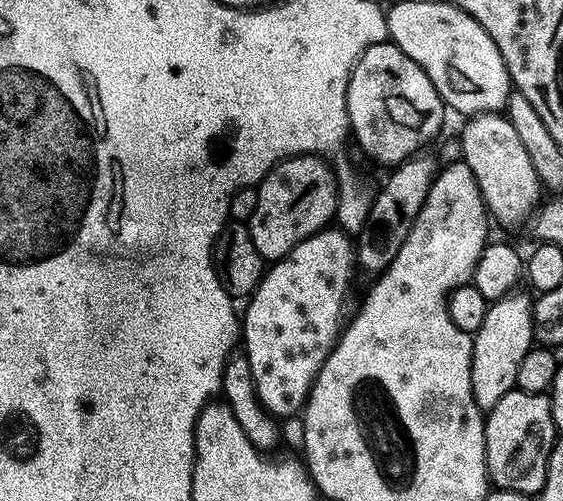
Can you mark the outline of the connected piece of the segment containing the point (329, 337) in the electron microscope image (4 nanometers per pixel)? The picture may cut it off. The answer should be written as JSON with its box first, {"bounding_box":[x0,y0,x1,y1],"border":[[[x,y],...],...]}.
{"bounding_box":[242,229,358,420],"border":[[[332,229],[306,236],[285,258],[271,263],[247,299],[248,307],[242,310],[242,353],[250,364],[256,395],[268,413],[280,420],[303,411],[318,372],[332,355],[349,317],[352,277],[358,274],[356,248],[351,237],[348,239],[342,231]]]}

